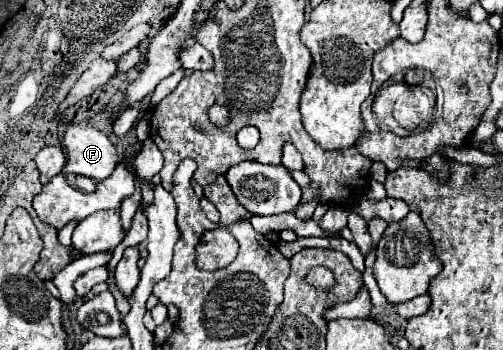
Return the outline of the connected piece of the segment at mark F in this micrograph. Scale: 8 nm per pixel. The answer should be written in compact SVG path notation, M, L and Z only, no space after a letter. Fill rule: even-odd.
M72 124L66 130L62 144L68 148L68 162L64 170L70 174L82 174L100 182L108 178L118 164L116 146L104 132L92 126Z

